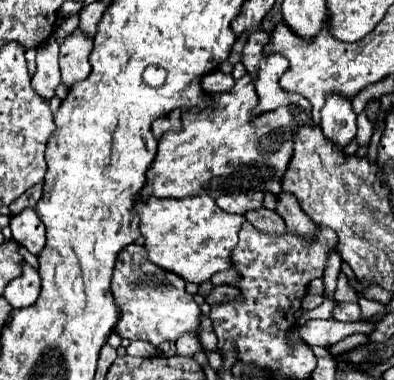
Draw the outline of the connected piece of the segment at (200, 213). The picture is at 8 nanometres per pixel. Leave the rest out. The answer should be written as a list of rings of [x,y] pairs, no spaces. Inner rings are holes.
[[[210,196],[194,198],[156,198],[146,202],[136,200],[136,214],[140,218],[140,232],[144,236],[144,248],[148,260],[180,274],[186,282],[206,282],[216,272],[230,268],[232,250],[238,244],[238,232],[246,224],[244,216],[228,214]]]

